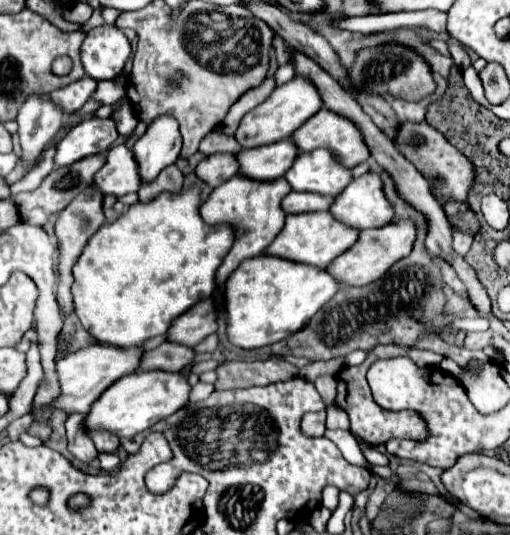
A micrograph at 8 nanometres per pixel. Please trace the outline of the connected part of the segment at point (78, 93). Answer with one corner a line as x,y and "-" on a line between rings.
89,75
81,77
75,83
69,83
67,87
61,87
57,91
53,91
53,99
57,99
57,103
61,103
61,107
65,107
65,113
79,109
95,91
97,81
89,79

